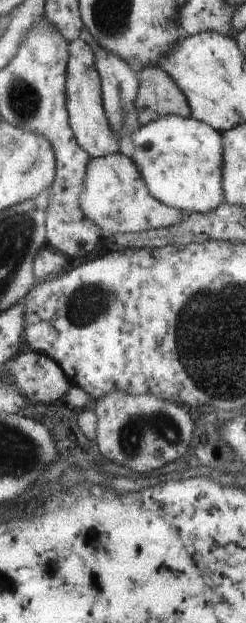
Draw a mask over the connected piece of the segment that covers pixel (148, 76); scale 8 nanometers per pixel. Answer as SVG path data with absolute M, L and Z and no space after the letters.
M151 66L138 71L137 76L140 89L135 106L144 126L164 116L193 117L183 89L162 67Z

